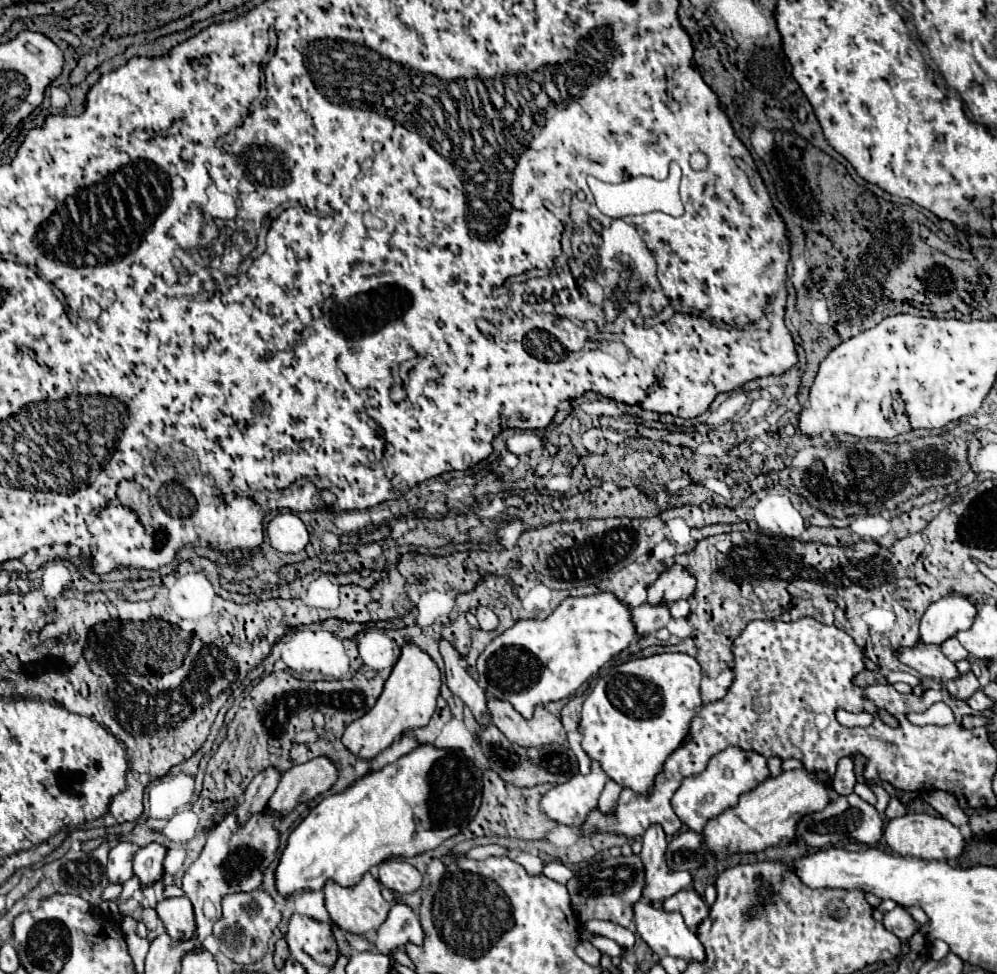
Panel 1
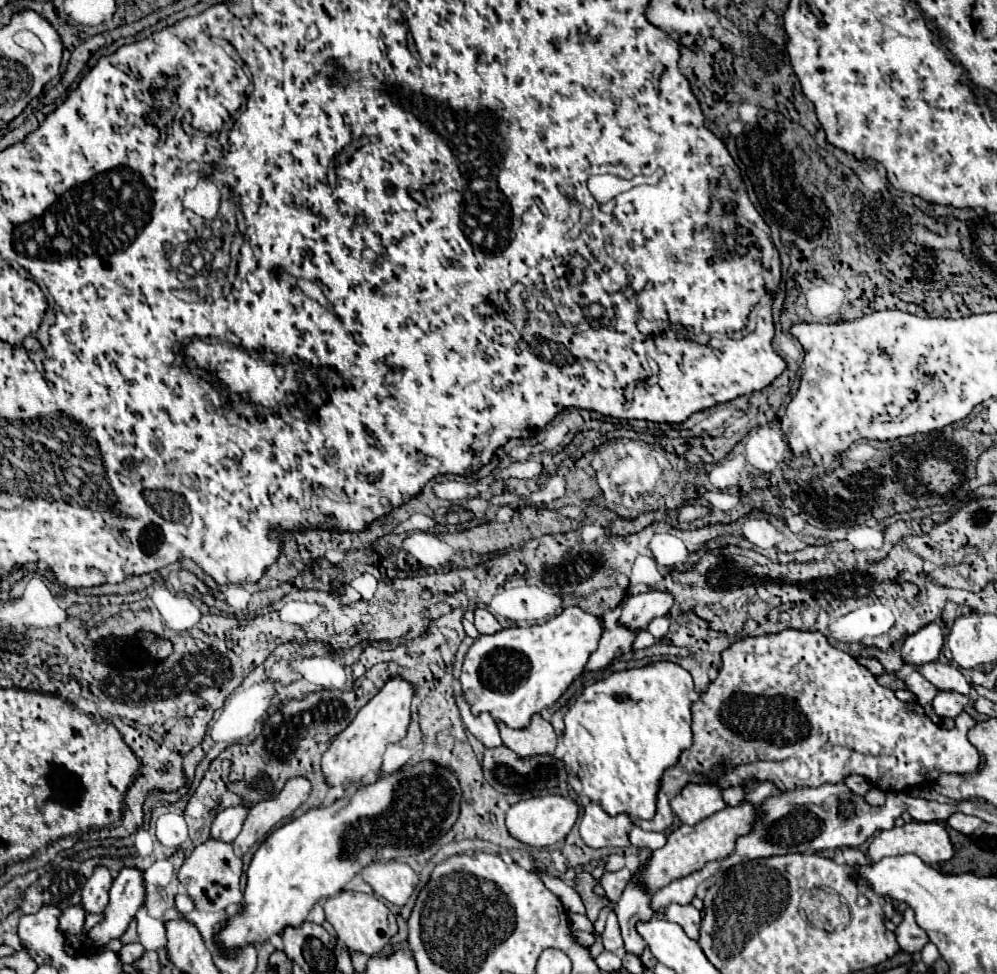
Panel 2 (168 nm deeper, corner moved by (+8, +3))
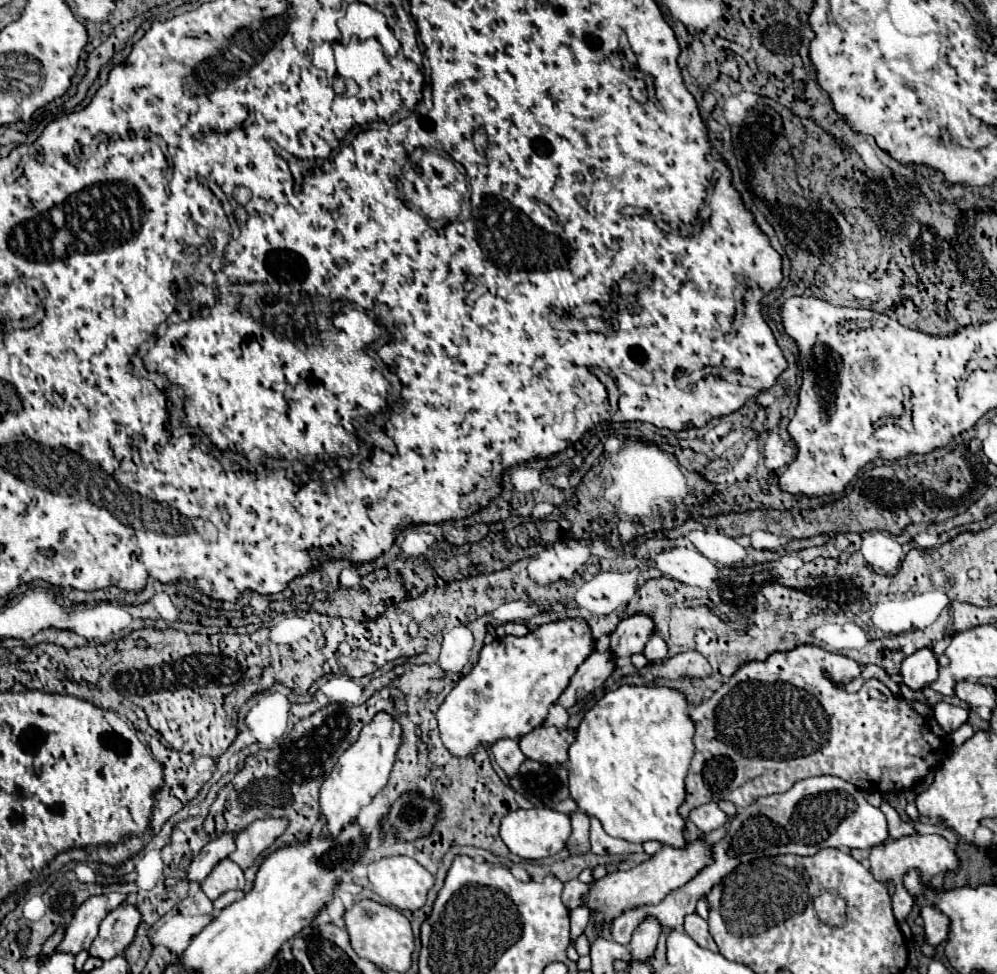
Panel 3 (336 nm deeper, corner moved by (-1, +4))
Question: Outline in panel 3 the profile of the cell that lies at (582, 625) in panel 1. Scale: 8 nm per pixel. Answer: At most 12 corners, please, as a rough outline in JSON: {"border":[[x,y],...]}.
{"border":[[581,617],[505,635],[439,707],[457,757],[545,723],[595,651]]}

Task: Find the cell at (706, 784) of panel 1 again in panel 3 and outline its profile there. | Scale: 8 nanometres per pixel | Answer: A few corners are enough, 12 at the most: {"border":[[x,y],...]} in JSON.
{"border":[[715,801],[691,809],[689,819],[701,833],[727,821]]}

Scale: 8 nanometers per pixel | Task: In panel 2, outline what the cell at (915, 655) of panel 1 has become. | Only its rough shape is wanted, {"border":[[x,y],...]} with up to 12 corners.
{"border":[[944,660],[916,666],[938,690],[970,694],[964,674]]}

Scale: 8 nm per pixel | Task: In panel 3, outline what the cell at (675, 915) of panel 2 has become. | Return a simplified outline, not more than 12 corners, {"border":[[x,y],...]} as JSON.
{"border":[[697,913],[685,917],[685,931],[695,943],[717,951],[707,921]]}

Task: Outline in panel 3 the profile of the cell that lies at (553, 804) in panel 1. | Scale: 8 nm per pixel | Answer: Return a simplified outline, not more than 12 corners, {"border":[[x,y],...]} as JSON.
{"border":[[549,807],[515,809],[501,839],[531,861],[559,853],[571,817]]}

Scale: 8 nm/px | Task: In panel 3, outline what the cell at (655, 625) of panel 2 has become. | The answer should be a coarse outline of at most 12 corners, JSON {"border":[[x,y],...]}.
{"border":[[655,633],[643,653],[649,661],[667,657],[663,635]]}

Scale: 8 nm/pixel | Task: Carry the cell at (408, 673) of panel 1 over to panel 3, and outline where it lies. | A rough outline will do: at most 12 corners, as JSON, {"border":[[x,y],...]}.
{"border":[[379,711],[321,785],[337,837],[387,785],[403,727]]}

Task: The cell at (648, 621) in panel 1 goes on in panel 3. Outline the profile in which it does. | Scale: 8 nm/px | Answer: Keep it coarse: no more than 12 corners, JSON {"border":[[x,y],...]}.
{"border":[[609,649],[593,651],[557,703],[565,709],[601,687],[615,669]]}

